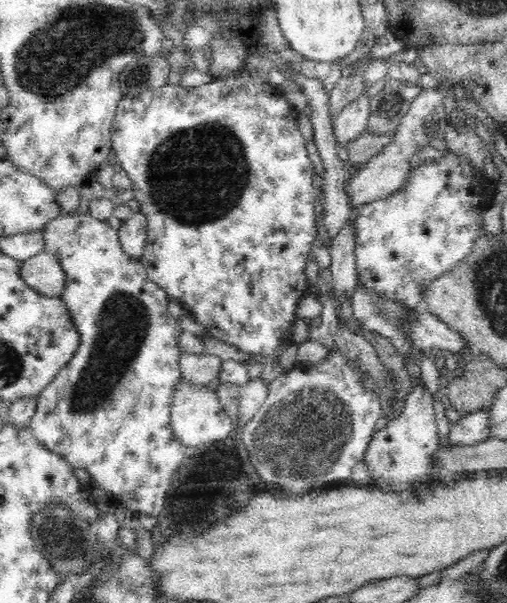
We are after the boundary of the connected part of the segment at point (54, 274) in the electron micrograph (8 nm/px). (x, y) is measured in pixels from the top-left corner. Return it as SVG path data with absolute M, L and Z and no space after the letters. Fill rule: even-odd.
M45 251L20 262L19 274L31 289L47 297L59 297L65 285L61 264L53 254Z

